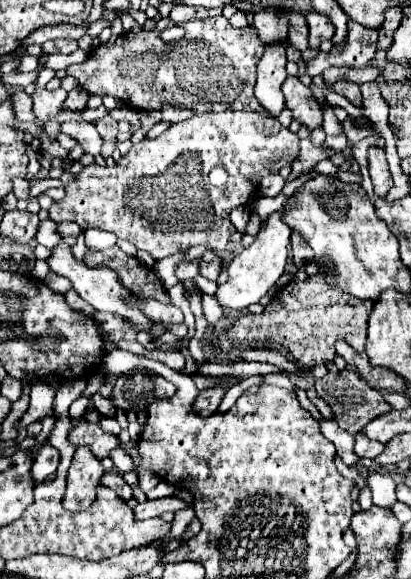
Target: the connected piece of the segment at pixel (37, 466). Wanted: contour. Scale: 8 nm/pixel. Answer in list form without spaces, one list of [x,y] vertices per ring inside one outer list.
[[[45,443],[39,449],[39,453],[35,457],[35,463],[33,463],[33,479],[35,479],[35,483],[41,483],[41,481],[45,481],[47,475],[55,473],[57,465],[59,465],[59,451],[55,451],[55,447]]]

